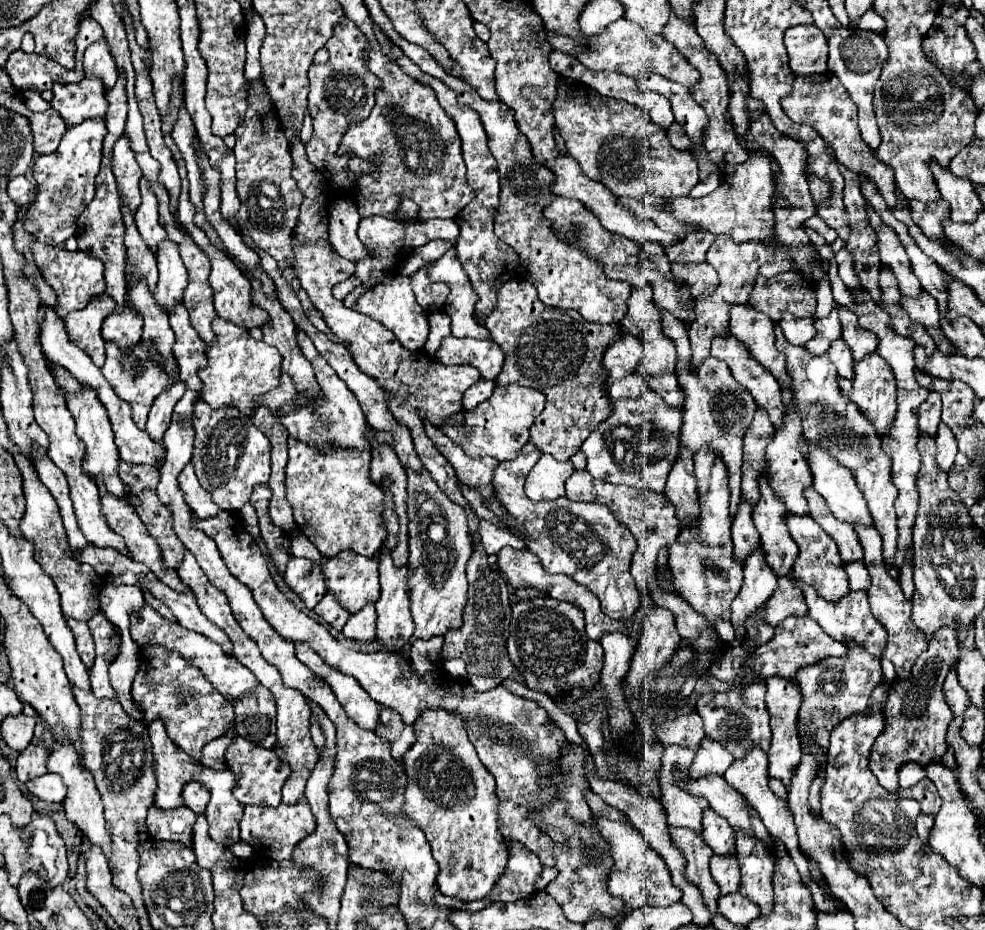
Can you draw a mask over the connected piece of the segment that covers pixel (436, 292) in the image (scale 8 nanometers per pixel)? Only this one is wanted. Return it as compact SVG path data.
M426 267L426 271L414 273L410 279L412 279L414 295L416 295L418 303L420 303L426 311L434 311L434 309L440 309L440 307L444 305L450 289L448 289L446 283L434 283L434 281L430 281L430 277L428 277L428 267Z

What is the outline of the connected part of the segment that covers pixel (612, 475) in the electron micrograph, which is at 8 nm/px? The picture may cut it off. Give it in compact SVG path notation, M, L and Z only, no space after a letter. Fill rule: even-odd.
M618 399L614 401L614 413L600 423L590 437L582 443L582 451L588 457L586 471L598 479L604 479L614 485L630 485L638 489L652 489L654 493L664 493L666 477L678 459L678 431L682 427L682 409L666 407L662 403L660 419L650 417L650 413L642 413L638 399ZM622 439L626 443L626 449L634 451L632 461L624 461L624 465L618 465L612 457L614 443Z

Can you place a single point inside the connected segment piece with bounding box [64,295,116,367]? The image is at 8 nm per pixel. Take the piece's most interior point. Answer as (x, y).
(83, 326)

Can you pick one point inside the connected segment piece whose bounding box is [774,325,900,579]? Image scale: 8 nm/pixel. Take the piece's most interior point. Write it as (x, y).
(853, 442)

